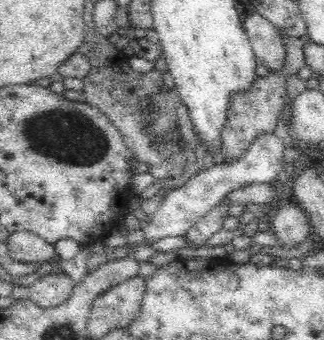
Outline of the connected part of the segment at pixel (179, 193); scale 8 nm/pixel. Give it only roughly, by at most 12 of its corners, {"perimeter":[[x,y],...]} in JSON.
{"perimeter":[[264,133],[245,155],[171,190],[144,244],[184,236],[233,190],[274,182],[284,143]]}

